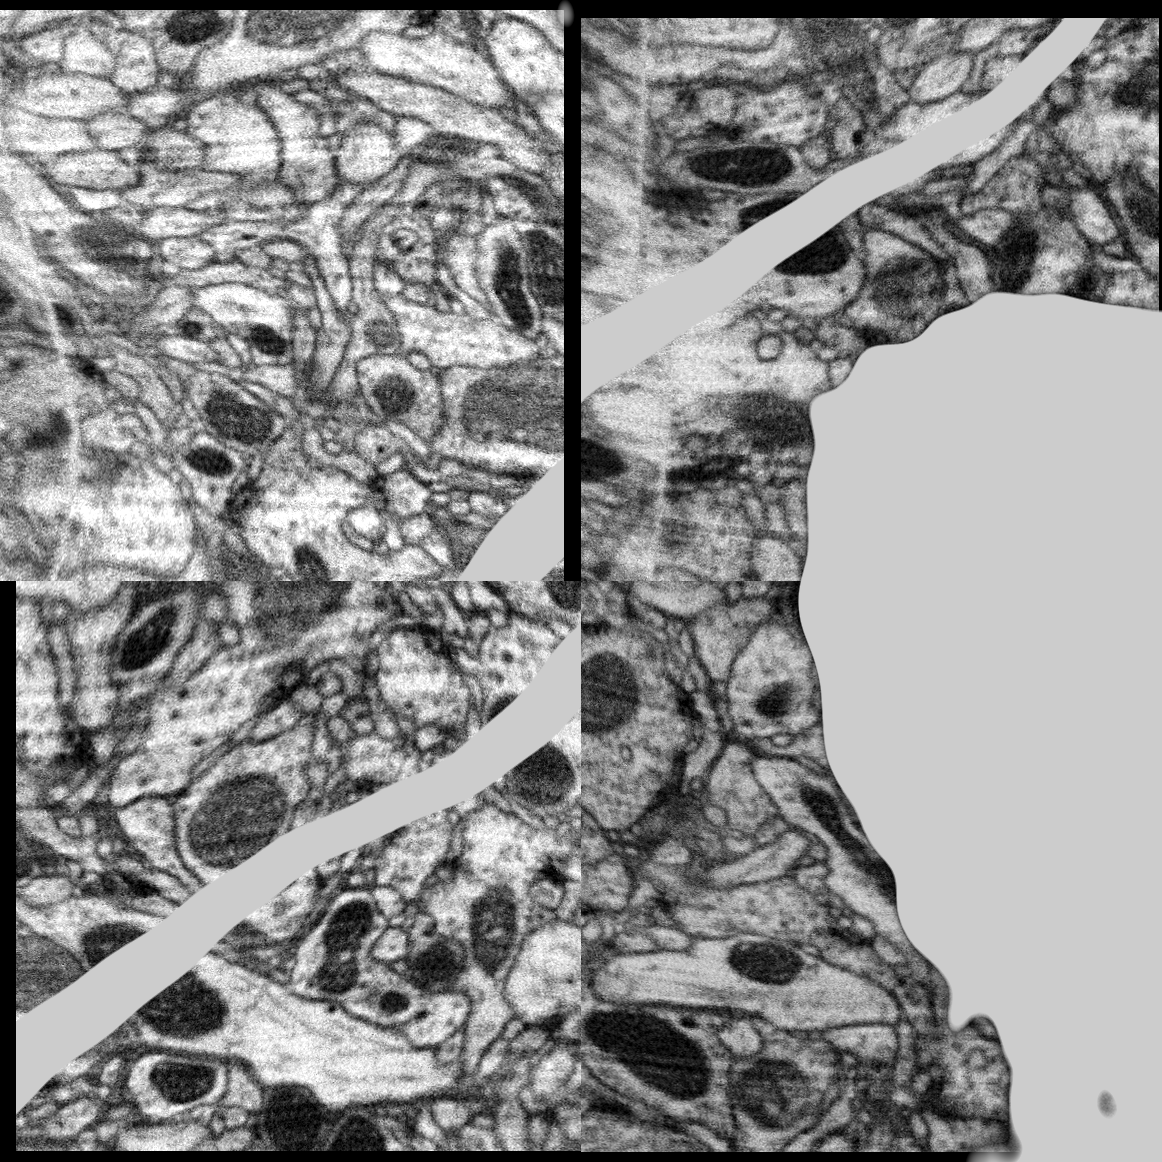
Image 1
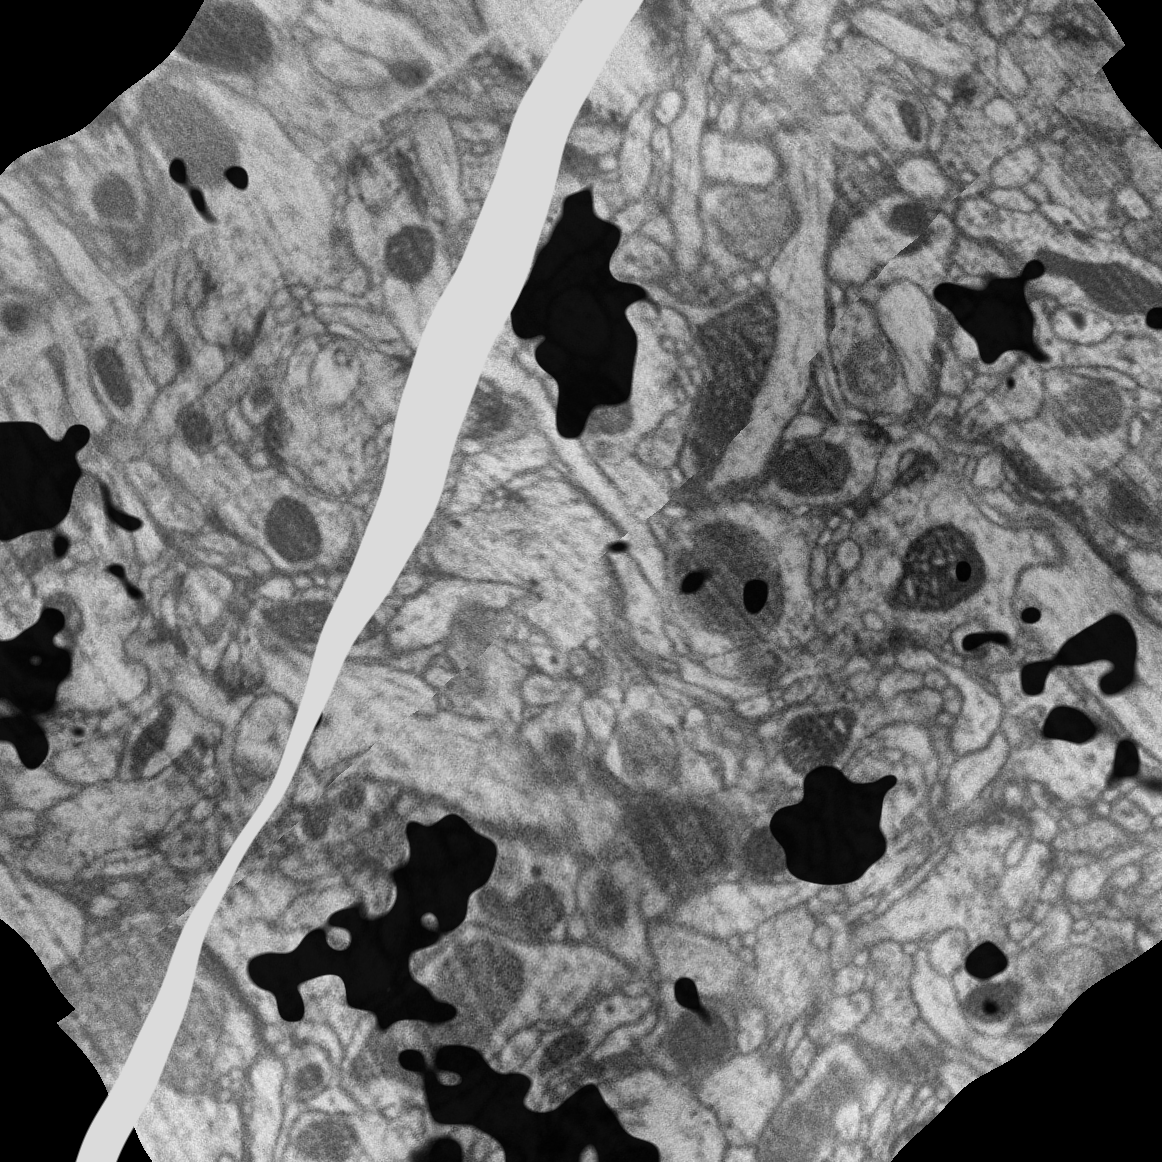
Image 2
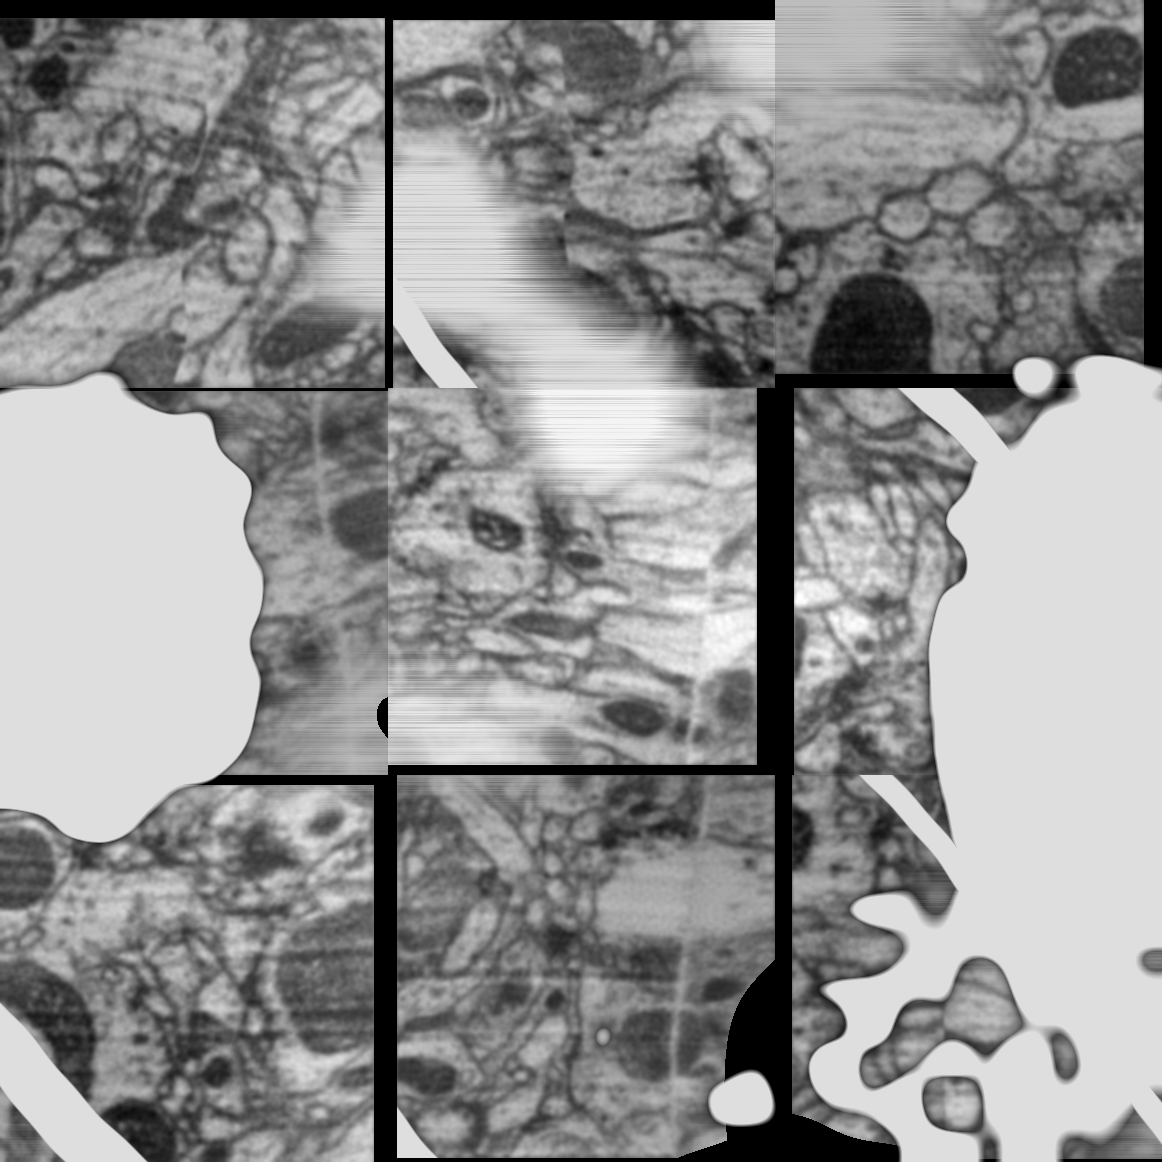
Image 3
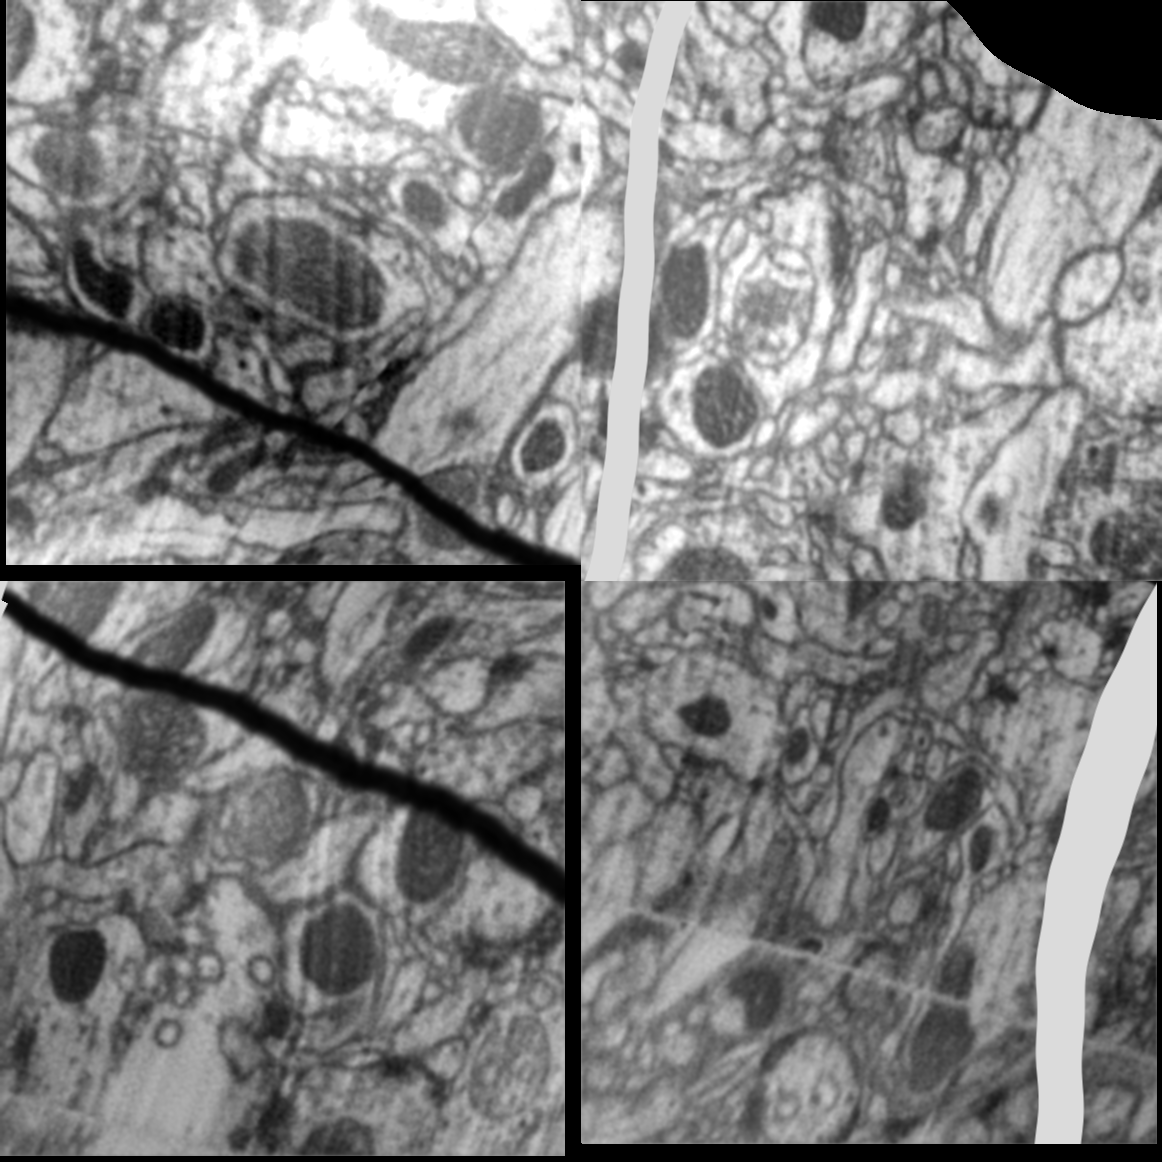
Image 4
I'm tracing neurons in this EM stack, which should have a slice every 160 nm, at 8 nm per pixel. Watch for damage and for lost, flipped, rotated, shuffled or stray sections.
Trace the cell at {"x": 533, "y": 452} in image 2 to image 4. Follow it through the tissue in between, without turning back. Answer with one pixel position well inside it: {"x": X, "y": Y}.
{"x": 1075, "y": 646}

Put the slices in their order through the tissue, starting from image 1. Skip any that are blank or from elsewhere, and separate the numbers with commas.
1, 4, 3, 2

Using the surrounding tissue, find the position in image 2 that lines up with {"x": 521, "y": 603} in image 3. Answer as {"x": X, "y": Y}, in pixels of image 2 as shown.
{"x": 109, "y": 557}

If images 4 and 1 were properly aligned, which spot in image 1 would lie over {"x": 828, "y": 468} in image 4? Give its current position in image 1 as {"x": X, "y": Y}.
{"x": 755, "y": 813}

